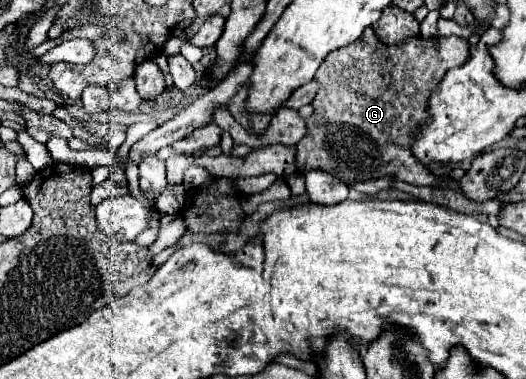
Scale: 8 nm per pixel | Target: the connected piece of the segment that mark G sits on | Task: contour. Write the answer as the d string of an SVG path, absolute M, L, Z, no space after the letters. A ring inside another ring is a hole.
M366 28L362 40L344 46L342 50L334 50L334 54L328 54L326 62L322 62L322 66L318 68L316 80L320 82L320 90L312 102L314 114L306 120L308 132L298 142L298 156L296 156L298 172L306 174L308 170L322 168L348 186L358 180L396 176L414 186L450 186L454 190L460 190L458 182L442 182L440 178L432 176L426 166L418 164L418 160L410 152L410 140L414 138L418 126L422 126L428 118L426 114L428 94L432 94L434 86L438 86L438 82L450 68L462 66L466 58L468 58L468 40L458 36L450 38L416 36L394 46L380 42L374 30ZM392 162L398 162L400 168L404 168L404 174L392 174L390 170Z

